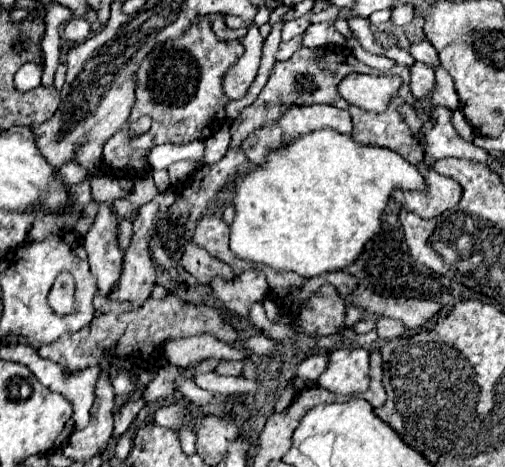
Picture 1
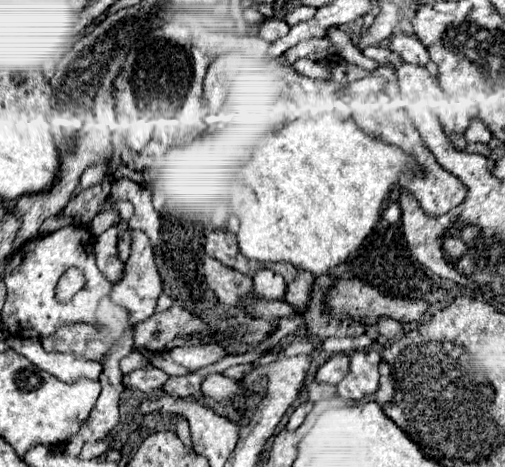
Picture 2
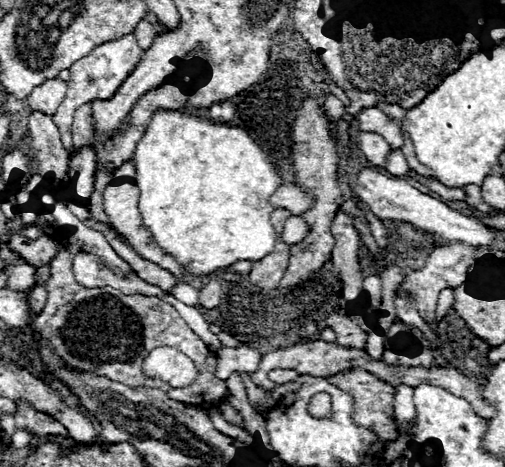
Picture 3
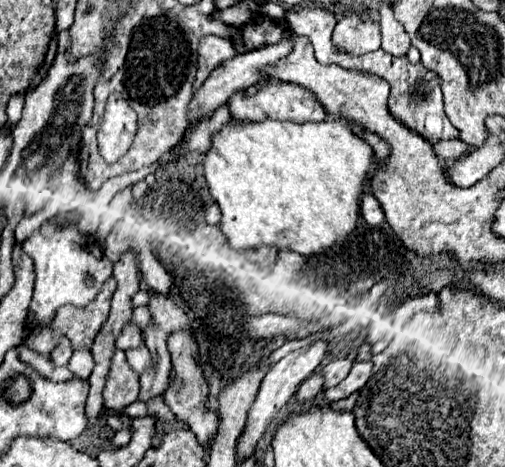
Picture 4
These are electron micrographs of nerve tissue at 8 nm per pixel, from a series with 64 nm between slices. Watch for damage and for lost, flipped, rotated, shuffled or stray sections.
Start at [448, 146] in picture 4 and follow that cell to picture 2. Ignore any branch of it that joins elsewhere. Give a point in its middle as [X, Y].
[476, 132]

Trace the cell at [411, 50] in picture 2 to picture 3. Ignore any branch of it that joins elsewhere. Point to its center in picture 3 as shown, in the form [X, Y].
[47, 97]

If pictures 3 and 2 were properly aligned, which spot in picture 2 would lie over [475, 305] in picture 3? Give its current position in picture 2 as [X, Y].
[167, 450]

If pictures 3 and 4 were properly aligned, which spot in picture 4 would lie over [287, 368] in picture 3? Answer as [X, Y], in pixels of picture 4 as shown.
[123, 249]

